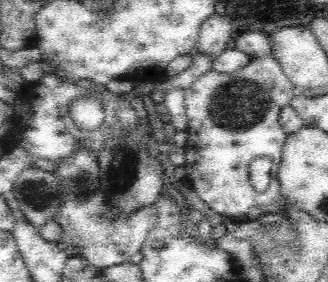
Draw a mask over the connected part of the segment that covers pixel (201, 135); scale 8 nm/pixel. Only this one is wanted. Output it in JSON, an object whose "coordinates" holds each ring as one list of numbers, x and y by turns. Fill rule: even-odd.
{"coordinates":[[272,53,251,60,249,65,236,73,224,74,210,70,204,74,184,90,188,137,184,147,186,163,183,165,183,181,216,213,239,223,258,220,266,213,285,213,290,207,280,193,277,173,287,135,279,122,279,115,282,107,292,101,297,91,296,87,285,76,284,70],[258,157,268,157,272,161,271,182,263,192,254,189,250,182,249,166]]}

